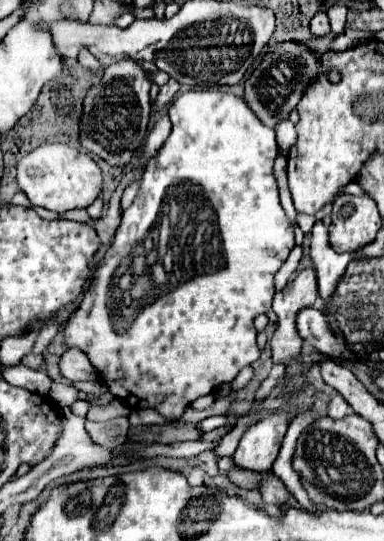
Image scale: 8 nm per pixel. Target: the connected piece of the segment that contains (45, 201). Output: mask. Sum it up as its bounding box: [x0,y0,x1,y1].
[17,143,101,211]

